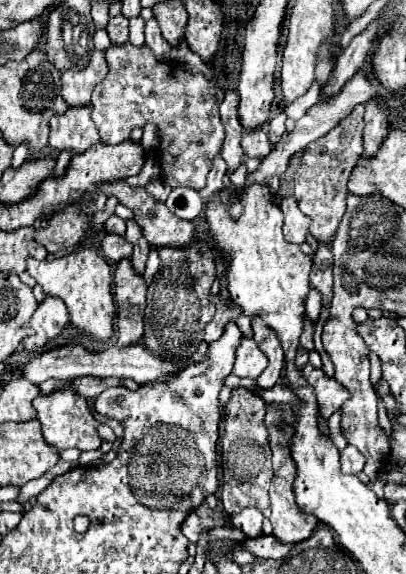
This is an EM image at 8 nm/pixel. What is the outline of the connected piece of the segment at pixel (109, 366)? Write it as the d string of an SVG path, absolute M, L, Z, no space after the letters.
M73 344L73 346L33 354L31 360L19 368L21 376L35 382L35 384L41 384L45 380L75 380L75 378L81 378L81 376L103 376L103 378L115 376L115 378L131 378L139 384L145 384L145 382L151 382L151 380L161 380L161 378L165 378L165 374L177 372L177 370L179 370L177 366L149 354L139 344L133 344L133 346L127 346L127 348L111 346L109 350L103 350L103 352L91 352L91 350L87 350L79 344Z

